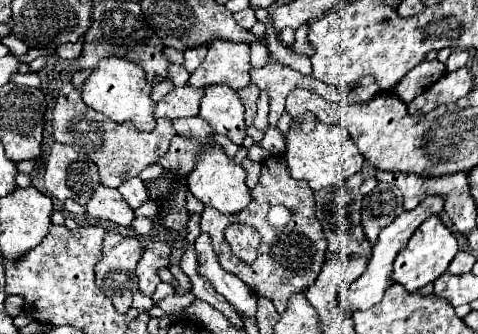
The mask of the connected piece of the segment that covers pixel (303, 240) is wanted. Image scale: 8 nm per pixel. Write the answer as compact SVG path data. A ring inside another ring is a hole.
M280 155L280 157L270 157L262 163L260 183L250 191L250 197L252 197L252 203L246 209L242 209L234 215L224 215L224 213L216 211L214 207L206 205L204 211L202 211L200 225L202 225L202 231L210 237L212 247L214 247L218 259L220 259L220 265L226 271L242 277L252 287L252 291L256 295L268 297L274 303L276 311L284 313L290 295L296 293L296 291L304 291L306 287L310 287L314 283L314 279L318 277L318 273L324 265L324 257L326 257L326 239L324 239L322 227L320 227L320 223L314 215L312 189L308 187L306 181L292 179L292 175L286 167L286 161ZM272 205L284 205L292 213L288 225L284 225L282 229L268 225L266 215L268 215ZM230 223L254 225L254 229L262 235L262 243L258 247L258 257L256 257L254 263L246 265L244 261L240 261L232 253L230 245L224 239L224 229Z

